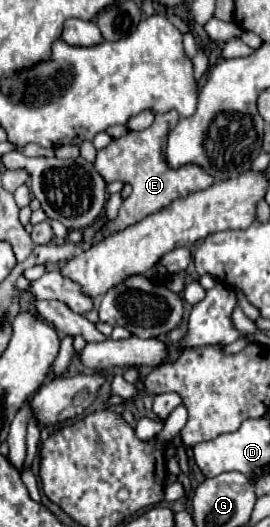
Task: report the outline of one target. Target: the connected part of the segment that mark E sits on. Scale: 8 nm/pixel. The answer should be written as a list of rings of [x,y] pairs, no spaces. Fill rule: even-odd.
[[[175,110],[157,114],[155,122],[147,130],[143,130],[143,132],[127,132],[125,136],[113,140],[115,144],[111,142],[107,148],[97,152],[97,160],[95,160],[97,172],[105,180],[121,180],[125,184],[131,184],[133,186],[133,194],[129,198],[125,198],[125,202],[121,204],[119,214],[117,214],[115,220],[107,222],[101,230],[97,230],[91,240],[83,240],[79,244],[81,250],[89,250],[91,242],[101,242],[101,240],[107,238],[107,234],[121,232],[127,226],[133,226],[135,222],[141,222],[145,216],[149,216],[153,212],[159,212],[161,208],[169,206],[177,198],[185,198],[187,194],[205,190],[205,188],[209,188],[213,184],[213,178],[203,168],[197,168],[195,164],[181,166],[179,170],[171,170],[165,164],[163,148],[165,148],[169,130],[171,130],[173,124],[177,124],[177,120],[179,120],[179,116],[177,116]],[[117,142],[141,142],[141,144],[117,144]]]

